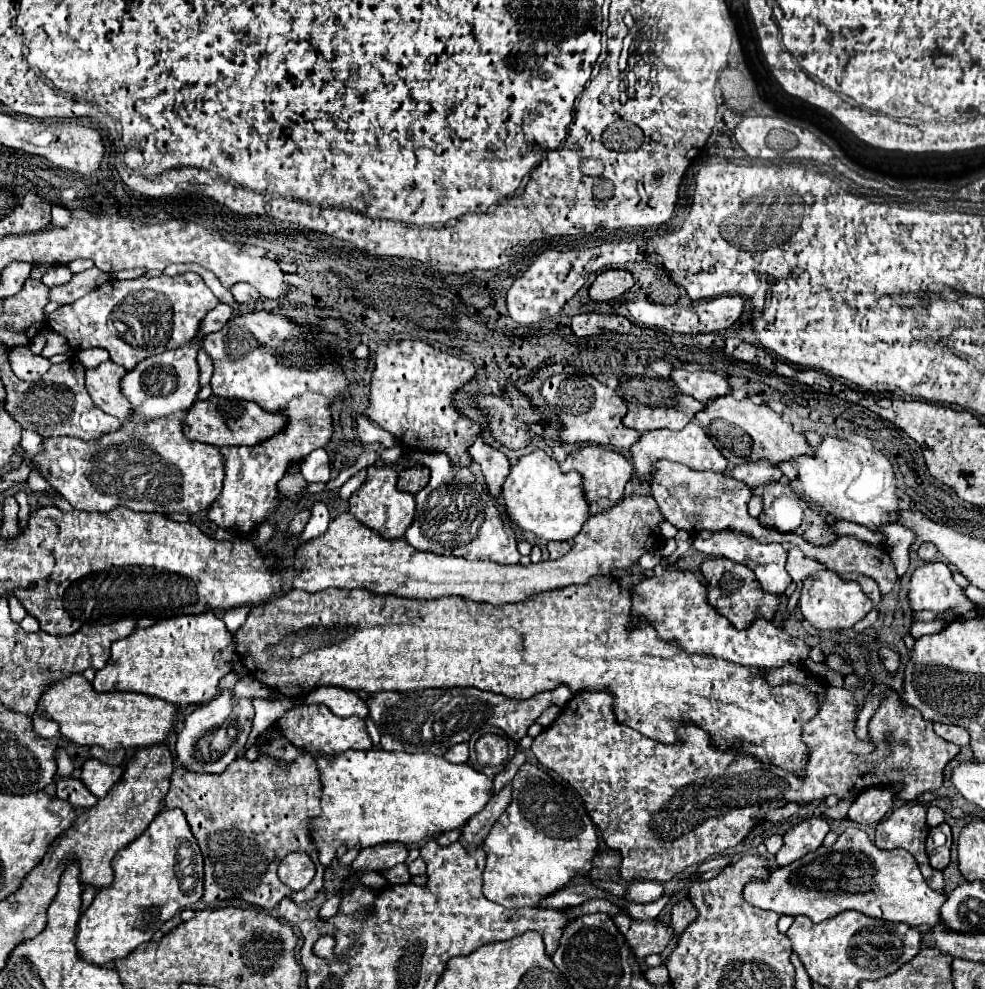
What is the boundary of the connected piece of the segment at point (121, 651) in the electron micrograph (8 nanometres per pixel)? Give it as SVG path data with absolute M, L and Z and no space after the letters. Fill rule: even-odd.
M215 612L199 614L199 616L177 616L169 620L161 620L149 628L137 628L131 636L123 640L115 640L111 644L111 656L105 668L95 672L95 690L97 692L113 692L113 690L127 690L127 692L141 692L147 696L155 696L175 704L201 704L209 702L217 696L219 680L231 670L227 662L233 660L233 636L227 630L225 622L217 618Z

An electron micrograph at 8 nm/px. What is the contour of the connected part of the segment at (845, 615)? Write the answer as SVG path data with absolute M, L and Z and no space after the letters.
M821 570L803 582L799 608L803 618L817 630L841 630L853 628L859 620L863 620L871 610L871 600L863 594L857 582L843 582L835 572Z

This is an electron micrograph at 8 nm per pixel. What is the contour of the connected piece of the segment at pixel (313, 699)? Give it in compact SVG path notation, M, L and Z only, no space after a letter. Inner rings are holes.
M321 686L315 692L311 692L303 702L307 704L325 704L333 714L337 716L359 716L365 718L369 714L365 700L359 698L357 692L349 690L337 690L337 686Z

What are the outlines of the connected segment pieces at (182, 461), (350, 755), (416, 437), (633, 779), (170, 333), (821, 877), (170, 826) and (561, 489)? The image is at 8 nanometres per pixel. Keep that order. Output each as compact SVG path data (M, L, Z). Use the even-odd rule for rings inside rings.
M173 414L169 418L155 418L155 420L145 420L145 422L137 422L137 418L129 418L117 432L109 432L103 434L101 438L95 440L81 440L81 438L69 438L69 436L61 436L61 438L43 438L43 452L39 456L31 456L31 460L35 462L35 466L39 468L41 476L45 480L51 482L51 486L75 508L75 510L85 510L85 512L111 512L117 506L129 508L133 512L161 512L161 514L197 514L201 510L207 510L215 498L221 494L223 488L223 476L225 476L225 464L223 464L223 456L217 450L217 446L209 446L203 442L191 442L183 436L183 424L185 424L185 414Z
M347 750L339 756L315 756L321 782L321 816L309 822L323 866L331 866L341 844L375 846L385 842L415 844L457 830L479 814L493 796L493 778L469 764L451 764L429 752Z
M403 340L379 344L375 348L375 370L369 384L369 408L363 414L407 448L445 452L453 466L469 466L471 456L467 448L477 440L481 426L463 418L453 408L451 390L463 388L473 376L475 366L471 362L437 350L427 342Z
M783 666L777 670L765 670L765 678L771 686L779 686L783 682L799 682L807 686L817 700L821 702L819 714L803 726L805 744L811 748L811 758L807 764L805 778L797 778L791 772L785 772L777 766L763 764L753 756L743 756L733 750L721 752L711 742L705 730L697 726L685 726L679 730L681 744L661 744L655 742L633 728L621 726L615 720L611 710L613 698L607 692L585 692L575 694L561 710L559 718L543 728L543 732L533 740L533 754L545 766L557 772L563 780L569 780L571 786L579 792L585 802L585 808L593 820L593 824L601 830L605 844L611 850L621 852L621 878L633 880L651 880L665 883L675 874L685 870L687 866L701 864L711 856L723 854L727 848L737 846L743 838L747 838L763 820L771 808L781 808L789 802L807 804L811 800L823 800L829 794L835 794L841 800L851 800L859 794L859 790L867 790L873 786L891 786L901 782L903 790L899 796L903 800L915 800L923 792L935 792L943 786L943 770L945 766L961 752L959 746L941 740L933 732L933 724L923 720L919 710L907 708L899 700L899 692L889 690L879 684L873 688L873 694L887 692L887 700L875 712L869 724L869 740L859 742L855 738L855 718L859 714L857 702L851 692L843 688L831 688L815 680L809 672L797 666ZM891 734L891 744L885 744L883 738Z
M195 272L177 276L161 274L157 278L141 276L137 280L111 280L101 284L85 298L51 312L47 326L67 338L73 350L105 348L113 362L133 370L143 358L187 344L197 334L203 316L217 304L217 296Z
M847 828L833 846L821 846L801 860L777 868L767 882L749 882L743 890L743 898L761 910L791 916L803 914L813 922L857 910L871 918L905 922L915 928L933 928L939 924L939 908L947 896L927 886L915 858L907 850L879 850L867 838L865 830Z
M161 810L151 826L135 838L129 846L119 850L111 862L113 868L113 884L101 892L97 892L93 904L87 908L87 912L79 918L79 932L75 938L77 954L89 964L107 966L109 962L117 958L129 956L139 944L149 942L153 932L159 930L163 922L167 922L171 916L175 916L179 910L195 904L203 896L203 856L197 846L197 840L193 838L185 814L181 810Z
M537 450L519 458L503 484L503 500L509 518L525 532L543 540L573 540L589 518L589 504L583 492L583 478L577 472L563 474L559 464Z

